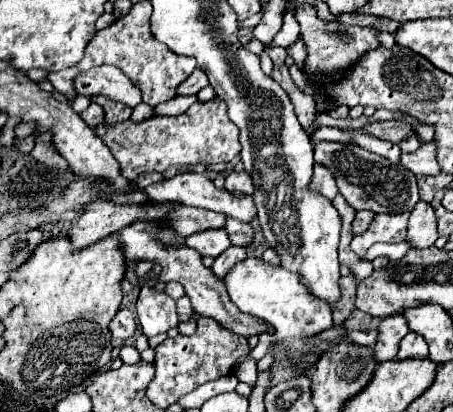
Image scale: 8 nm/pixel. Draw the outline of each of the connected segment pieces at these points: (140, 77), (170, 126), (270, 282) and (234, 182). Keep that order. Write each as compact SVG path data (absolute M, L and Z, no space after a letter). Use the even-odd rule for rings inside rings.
M140 2L140 4L134 4L126 16L114 20L106 30L96 32L94 40L90 40L90 44L86 48L82 62L78 62L76 66L70 66L66 70L48 74L48 80L52 82L54 90L68 94L68 92L72 92L72 80L76 74L90 70L94 66L112 64L112 66L118 66L128 78L138 80L138 86L142 90L142 98L148 106L154 108L162 102L172 100L176 96L178 84L182 84L196 68L196 60L186 58L186 56L178 56L178 54L170 52L170 48L166 48L166 44L158 42L150 32L150 16L152 16L150 2Z
M218 96L208 102L196 102L180 116L152 116L142 122L126 120L114 126L98 124L94 132L120 162L120 172L126 180L134 180L142 172L164 174L170 166L230 162L240 154L238 126L230 122L226 102Z
M246 258L242 264L234 266L234 272L224 278L224 284L228 288L230 300L240 312L266 320L276 328L271 337L259 339L259 343L249 354L256 361L268 351L273 354L274 362L270 366L271 386L300 375L302 370L315 364L330 345L327 341L318 340L314 344L310 340L318 336L314 334L332 328L334 322L330 306L324 300L316 298L306 284L302 284L300 274L292 274L282 266L270 266L262 258ZM309 348L312 348L311 351ZM310 353L314 353L314 359L310 359Z
M232 172L226 178L226 190L228 192L242 192L242 194L252 194L254 192L254 182L252 176L248 176L246 172Z

